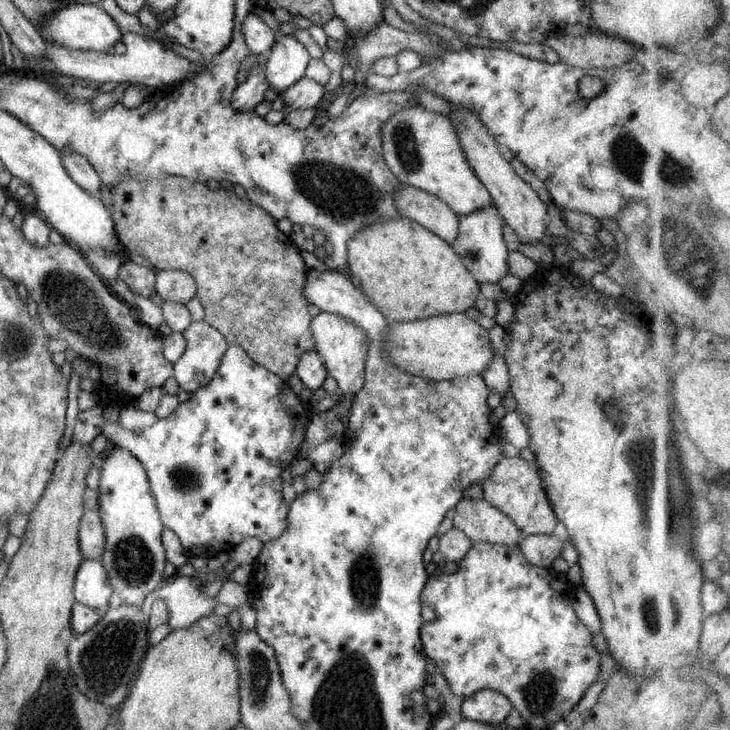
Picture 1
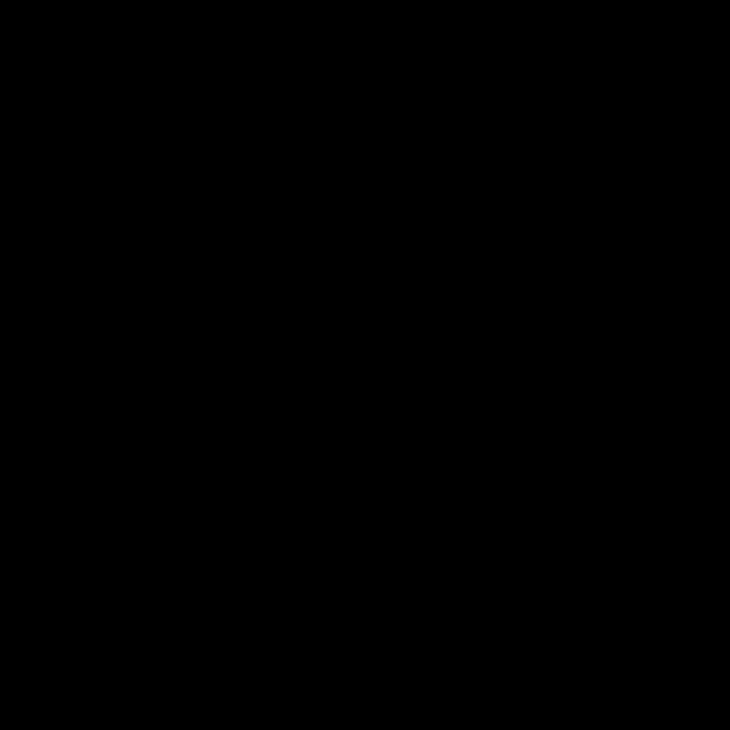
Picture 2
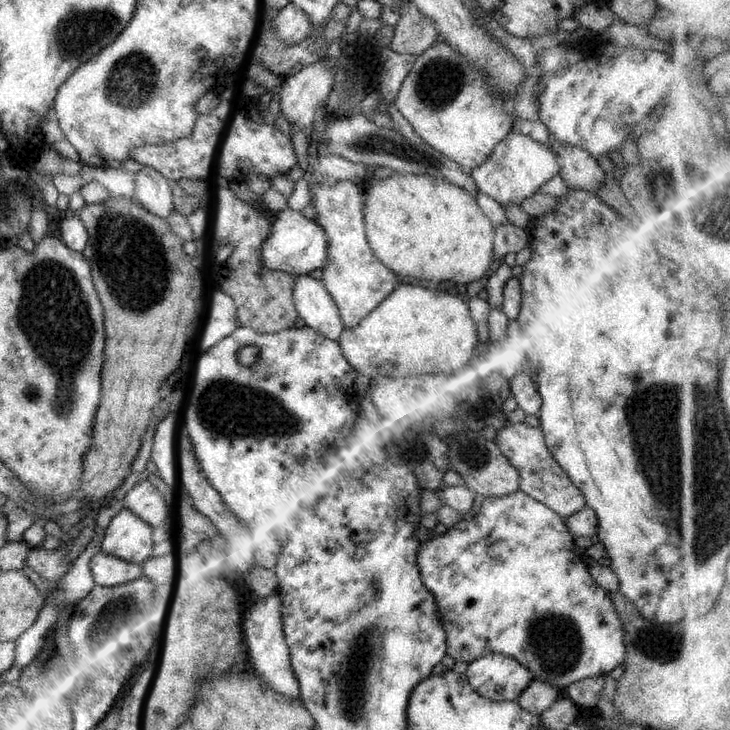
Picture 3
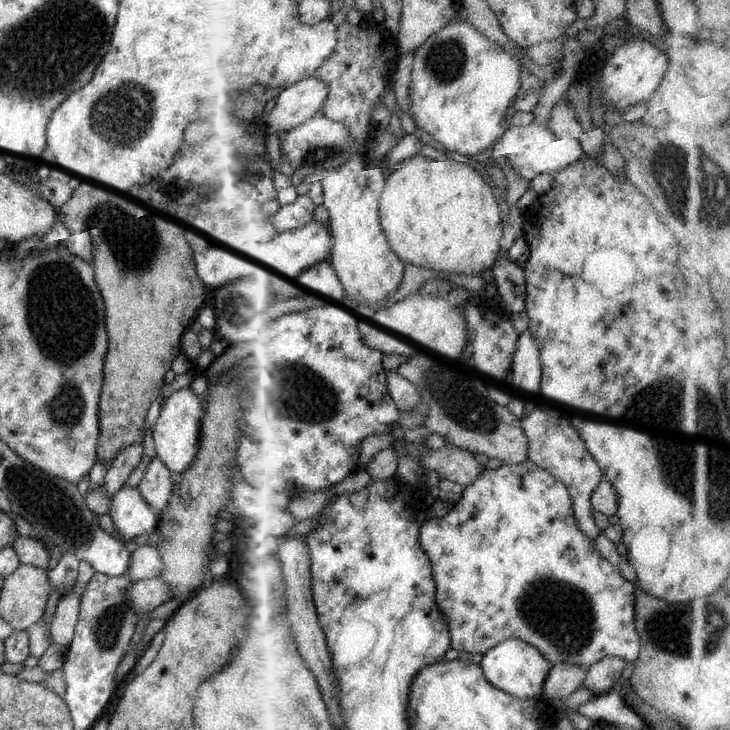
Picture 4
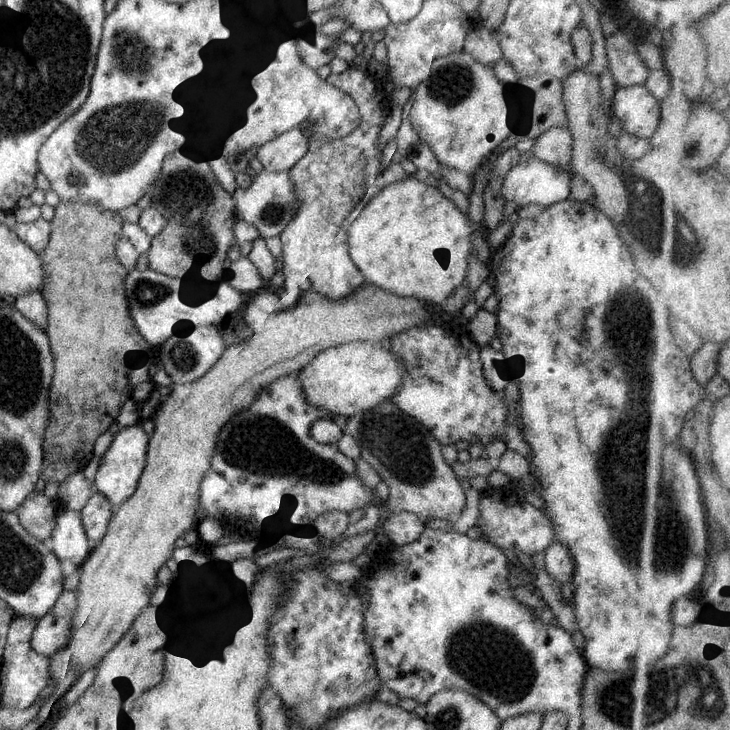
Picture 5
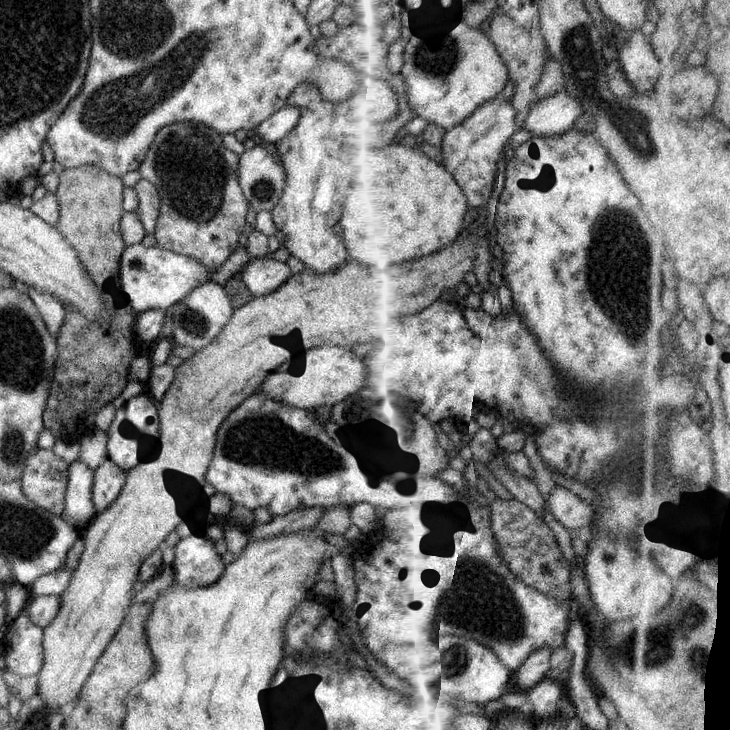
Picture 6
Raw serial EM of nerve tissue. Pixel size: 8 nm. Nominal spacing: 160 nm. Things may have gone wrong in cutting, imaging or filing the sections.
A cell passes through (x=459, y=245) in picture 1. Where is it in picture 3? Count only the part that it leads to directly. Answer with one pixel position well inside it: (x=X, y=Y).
(x=513, y=173)

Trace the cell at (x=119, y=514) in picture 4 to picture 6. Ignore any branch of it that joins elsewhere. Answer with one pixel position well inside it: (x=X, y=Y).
(x=79, y=510)

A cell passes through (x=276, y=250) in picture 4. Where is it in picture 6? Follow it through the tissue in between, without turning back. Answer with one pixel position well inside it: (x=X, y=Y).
(x=151, y=278)

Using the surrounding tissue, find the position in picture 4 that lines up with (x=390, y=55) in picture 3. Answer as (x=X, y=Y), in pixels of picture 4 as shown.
(x=392, y=52)

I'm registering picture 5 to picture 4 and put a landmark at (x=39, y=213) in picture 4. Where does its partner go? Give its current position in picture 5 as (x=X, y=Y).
(x=9, y=250)

